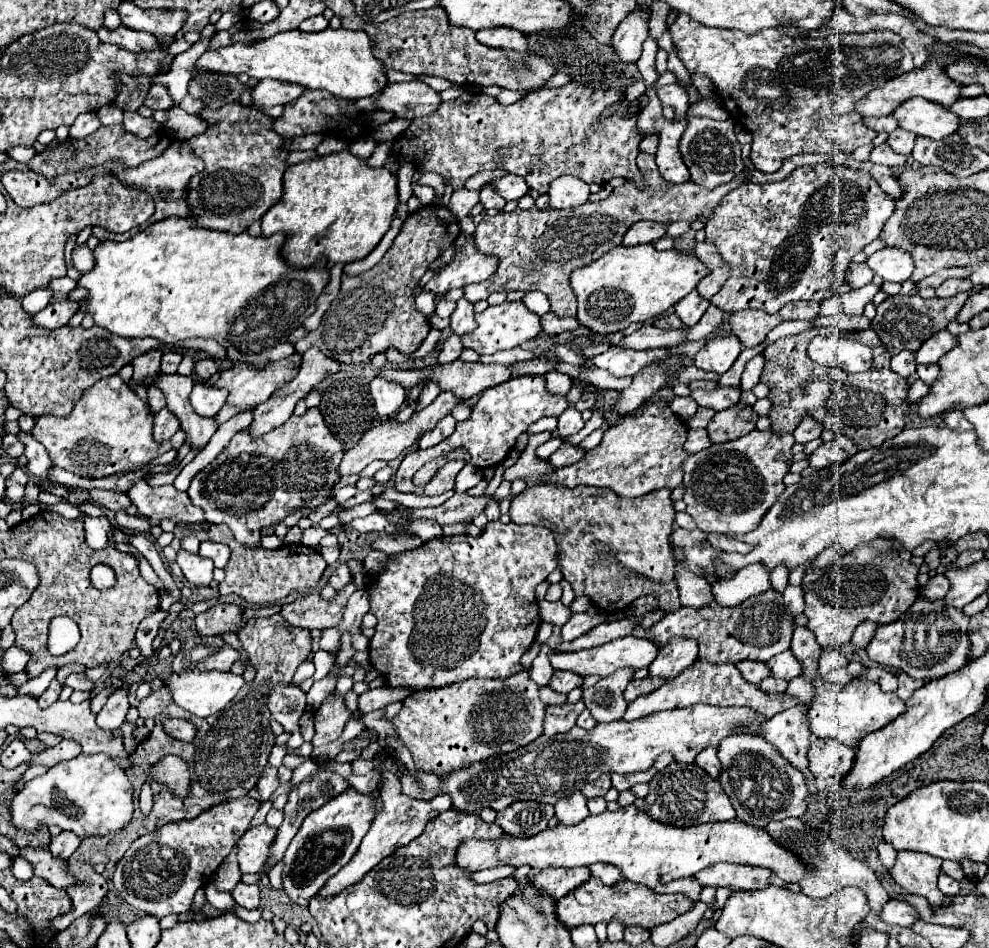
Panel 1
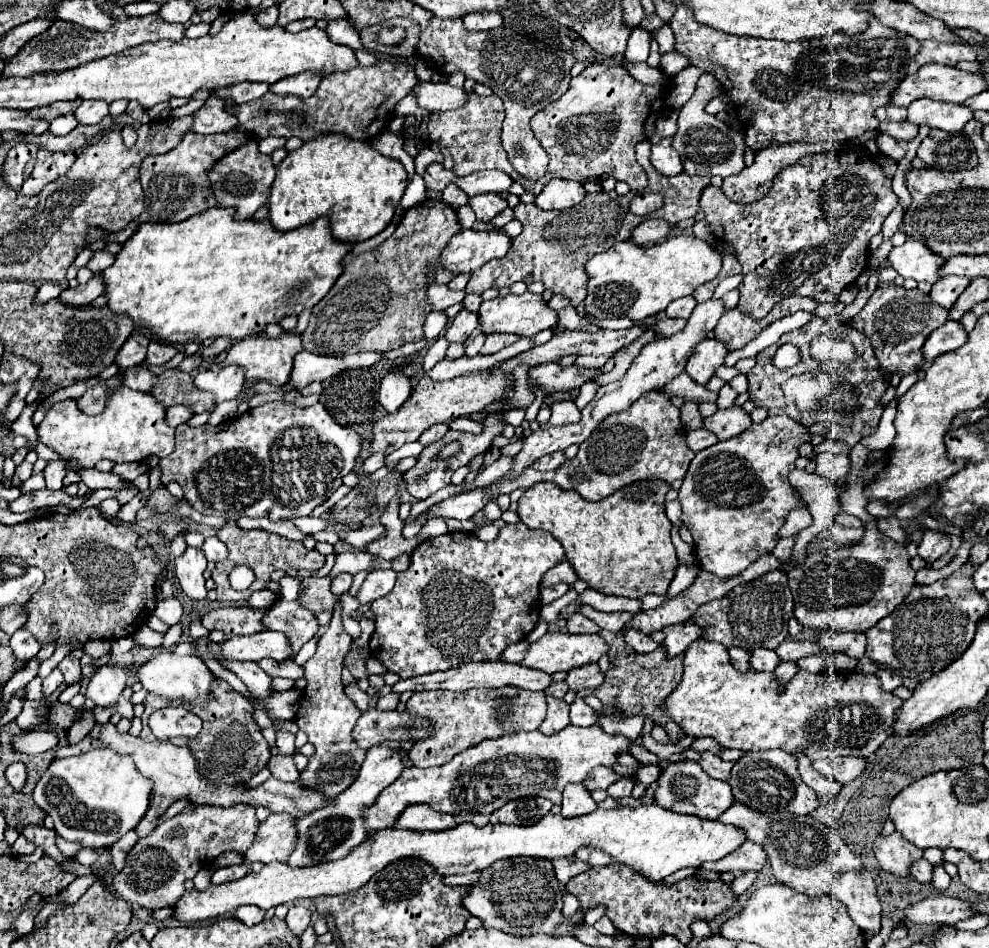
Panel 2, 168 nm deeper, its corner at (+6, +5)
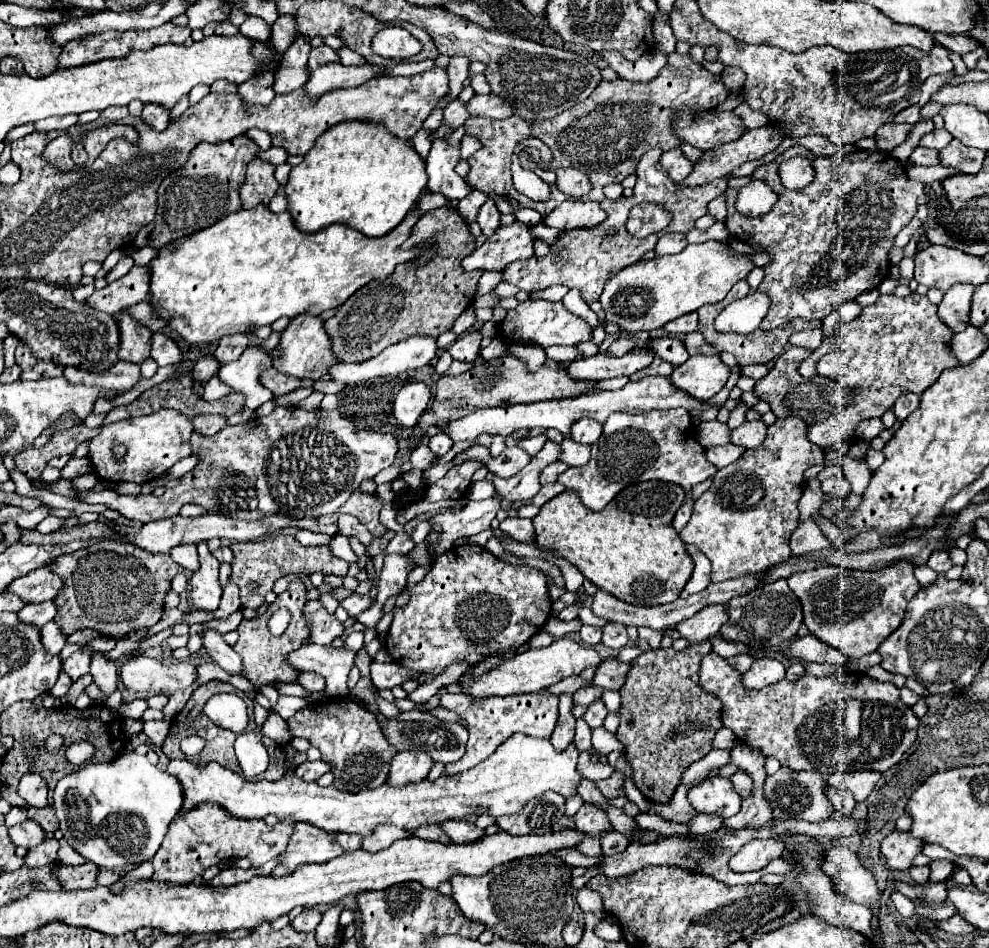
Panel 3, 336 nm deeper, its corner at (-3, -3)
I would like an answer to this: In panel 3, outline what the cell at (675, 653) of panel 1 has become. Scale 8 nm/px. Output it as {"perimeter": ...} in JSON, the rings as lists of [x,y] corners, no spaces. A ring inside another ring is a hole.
{"perimeter":[[[708,605],[700,609],[700,613],[696,613],[694,617],[682,621],[676,629],[690,643],[700,643],[718,635],[720,627],[726,621],[728,621],[728,605]]]}

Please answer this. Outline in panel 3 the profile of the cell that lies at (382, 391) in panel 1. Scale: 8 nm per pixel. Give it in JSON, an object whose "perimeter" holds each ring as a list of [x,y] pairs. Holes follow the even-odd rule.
{"perimeter":[[[406,383],[396,401],[394,401],[394,417],[404,427],[414,427],[420,415],[430,407],[432,391],[426,383]]]}

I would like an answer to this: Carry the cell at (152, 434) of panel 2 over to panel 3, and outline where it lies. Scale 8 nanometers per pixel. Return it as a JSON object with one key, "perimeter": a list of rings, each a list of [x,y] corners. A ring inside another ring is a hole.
{"perimeter":[[[160,409],[160,413],[152,413],[146,417],[132,417],[118,423],[108,423],[102,427],[100,435],[90,441],[90,461],[100,479],[120,479],[134,483],[148,483],[160,475],[164,475],[176,461],[192,455],[190,435],[194,427],[192,421],[174,409]],[[120,441],[128,445],[128,457],[124,461],[116,461],[112,457],[112,443]]]}

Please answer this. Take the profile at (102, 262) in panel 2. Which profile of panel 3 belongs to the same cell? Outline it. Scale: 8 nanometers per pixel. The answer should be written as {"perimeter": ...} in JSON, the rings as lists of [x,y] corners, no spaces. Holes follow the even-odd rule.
{"perimeter":[[[124,255],[118,263],[116,263],[116,267],[106,275],[106,279],[108,279],[108,283],[112,283],[112,281],[116,281],[116,279],[120,279],[120,277],[124,277],[130,269],[132,269],[132,265],[134,265],[134,259],[130,257],[130,255]]]}

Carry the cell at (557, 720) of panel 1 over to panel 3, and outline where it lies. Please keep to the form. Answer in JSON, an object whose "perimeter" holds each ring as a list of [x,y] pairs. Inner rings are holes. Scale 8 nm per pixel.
{"perimeter":[[[568,693],[560,695],[560,719],[558,719],[558,725],[550,737],[550,743],[558,751],[568,749],[568,745],[574,739],[574,721],[576,719],[572,717],[572,705],[574,705],[572,695],[568,695]]]}

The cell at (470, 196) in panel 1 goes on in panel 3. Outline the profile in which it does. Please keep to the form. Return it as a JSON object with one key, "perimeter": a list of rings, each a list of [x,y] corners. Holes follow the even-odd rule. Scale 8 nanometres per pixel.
{"perimeter":[[[434,139],[432,149],[426,157],[428,189],[442,193],[448,199],[462,199],[470,193],[470,185],[454,173],[460,161],[460,145],[448,145],[446,139]]]}

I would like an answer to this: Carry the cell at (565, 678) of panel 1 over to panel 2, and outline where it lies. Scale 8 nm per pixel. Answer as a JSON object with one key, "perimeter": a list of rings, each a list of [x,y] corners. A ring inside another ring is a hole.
{"perimeter":[[[587,665],[587,667],[577,667],[567,671],[567,685],[571,691],[581,691],[581,689],[593,689],[603,683],[603,673],[599,671],[597,665]]]}

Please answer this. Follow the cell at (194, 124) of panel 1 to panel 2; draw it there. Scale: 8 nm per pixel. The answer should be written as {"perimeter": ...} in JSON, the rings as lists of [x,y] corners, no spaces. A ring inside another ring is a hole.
{"perimeter":[[[211,93],[205,105],[193,113],[193,131],[201,135],[209,133],[227,133],[233,127],[237,127],[237,117],[227,113],[223,107],[223,101]]]}

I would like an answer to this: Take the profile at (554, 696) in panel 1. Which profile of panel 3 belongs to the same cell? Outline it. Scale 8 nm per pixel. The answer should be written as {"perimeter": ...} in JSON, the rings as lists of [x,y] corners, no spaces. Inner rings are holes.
{"perimeter":[[[588,687],[588,689],[580,689],[580,691],[574,693],[574,703],[590,705],[590,703],[594,703],[600,697],[602,697],[602,691],[598,687]]]}

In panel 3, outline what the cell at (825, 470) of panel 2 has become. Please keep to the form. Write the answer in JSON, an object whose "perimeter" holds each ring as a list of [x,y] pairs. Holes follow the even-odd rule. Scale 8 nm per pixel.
{"perimeter":[[[830,477],[830,479],[822,481],[822,491],[830,497],[846,499],[846,495],[850,493],[850,483],[844,477]]]}

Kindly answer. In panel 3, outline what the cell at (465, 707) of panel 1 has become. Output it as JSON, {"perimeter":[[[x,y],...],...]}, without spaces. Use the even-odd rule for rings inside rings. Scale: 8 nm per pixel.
{"perimeter":[[[544,691],[512,695],[512,697],[486,697],[484,701],[468,701],[468,697],[464,697],[462,693],[460,695],[446,693],[446,695],[442,695],[440,705],[458,713],[466,721],[466,727],[470,731],[466,755],[458,763],[446,765],[444,773],[450,773],[450,775],[474,767],[480,759],[486,759],[488,755],[492,755],[514,733],[548,739],[558,721],[558,697],[544,693]]]}

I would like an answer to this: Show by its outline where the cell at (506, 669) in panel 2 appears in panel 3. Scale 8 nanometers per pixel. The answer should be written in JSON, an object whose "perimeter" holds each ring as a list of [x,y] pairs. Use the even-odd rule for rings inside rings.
{"perimeter":[[[568,677],[556,685],[552,685],[552,689],[548,689],[548,693],[552,695],[562,695],[562,693],[576,693],[582,687],[590,687],[592,681],[584,681],[582,677]]]}

